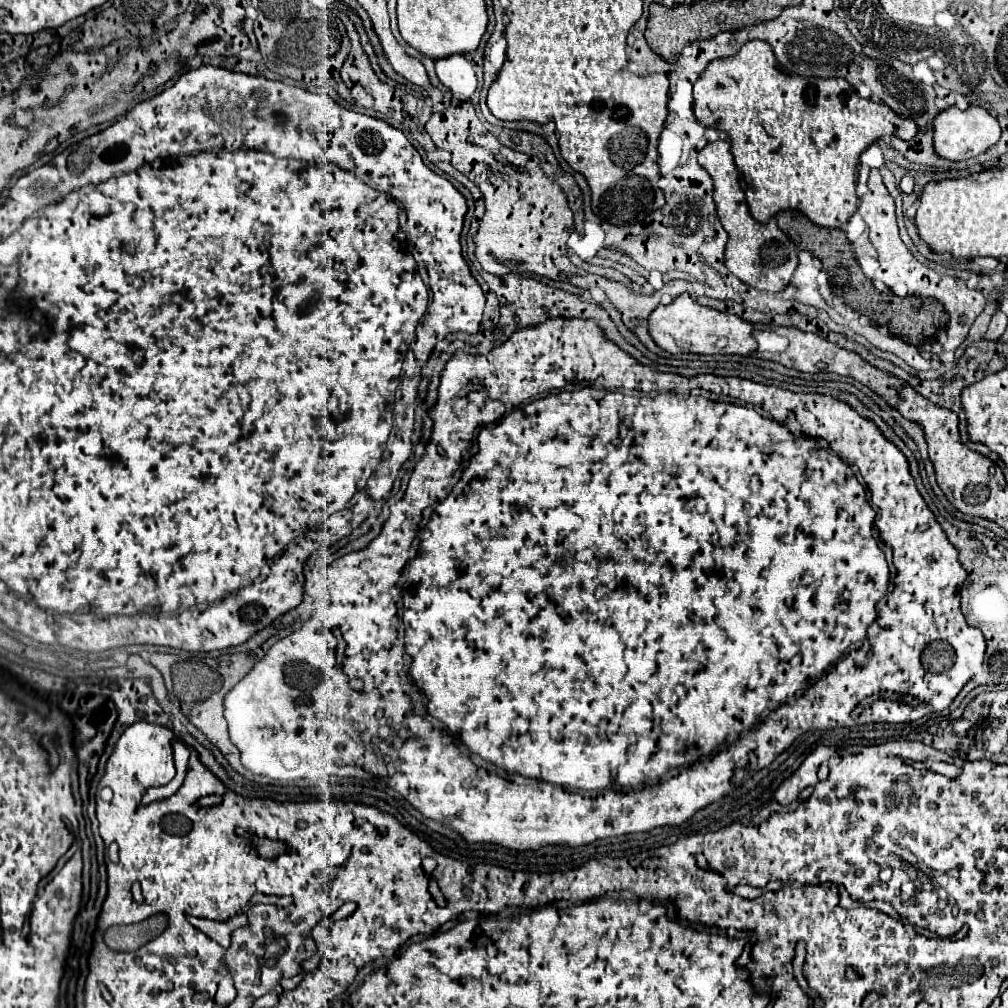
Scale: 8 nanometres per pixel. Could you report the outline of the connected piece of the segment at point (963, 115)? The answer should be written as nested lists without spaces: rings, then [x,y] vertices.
[[[949,106],[933,120],[933,148],[935,148],[935,152],[941,158],[955,160],[955,162],[983,154],[993,144],[997,144],[999,136],[1001,136],[999,122],[987,110],[983,110],[979,106],[969,106],[967,110]]]

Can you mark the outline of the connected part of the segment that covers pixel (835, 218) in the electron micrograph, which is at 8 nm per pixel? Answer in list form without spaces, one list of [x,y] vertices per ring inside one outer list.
[[[749,40],[741,46],[741,50],[735,56],[729,58],[717,58],[713,62],[709,62],[709,66],[705,68],[705,72],[701,74],[701,78],[693,84],[693,112],[697,122],[701,122],[707,128],[719,128],[725,130],[729,134],[731,140],[731,154],[735,158],[737,170],[741,174],[741,184],[745,190],[745,200],[749,204],[749,212],[751,216],[761,222],[767,224],[777,212],[783,210],[799,210],[803,212],[813,224],[825,226],[825,228],[841,228],[849,222],[849,218],[853,216],[853,212],[857,210],[857,194],[855,194],[855,186],[857,186],[857,162],[863,150],[867,150],[875,140],[879,140],[881,136],[897,136],[901,140],[911,140],[917,134],[917,124],[911,118],[901,118],[897,116],[887,104],[883,102],[871,102],[861,98],[855,88],[843,80],[843,78],[803,78],[803,76],[789,76],[783,74],[777,66],[777,60],[773,56],[773,50],[767,42],[763,40]]]

